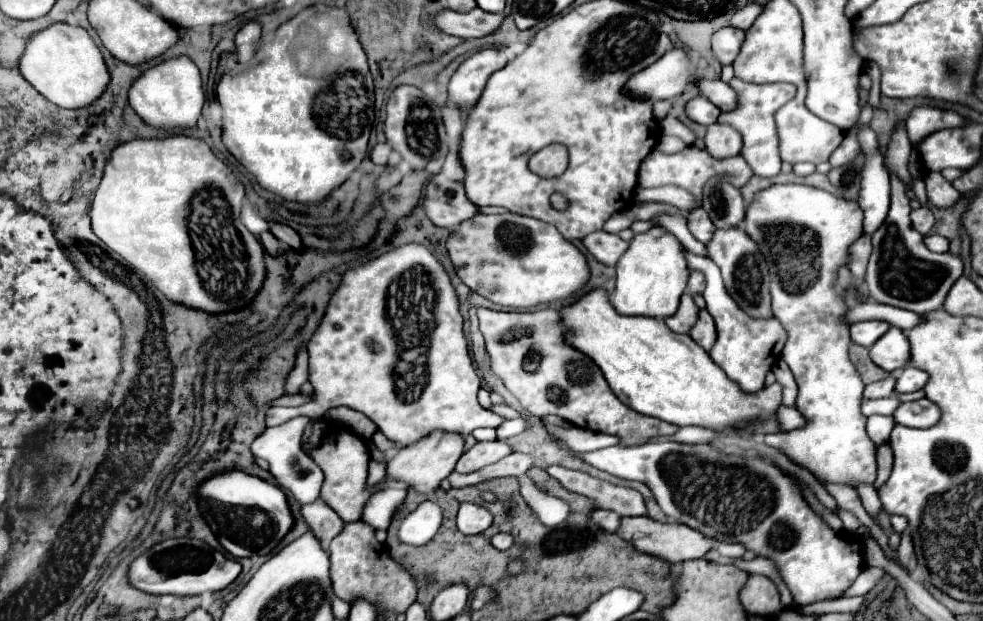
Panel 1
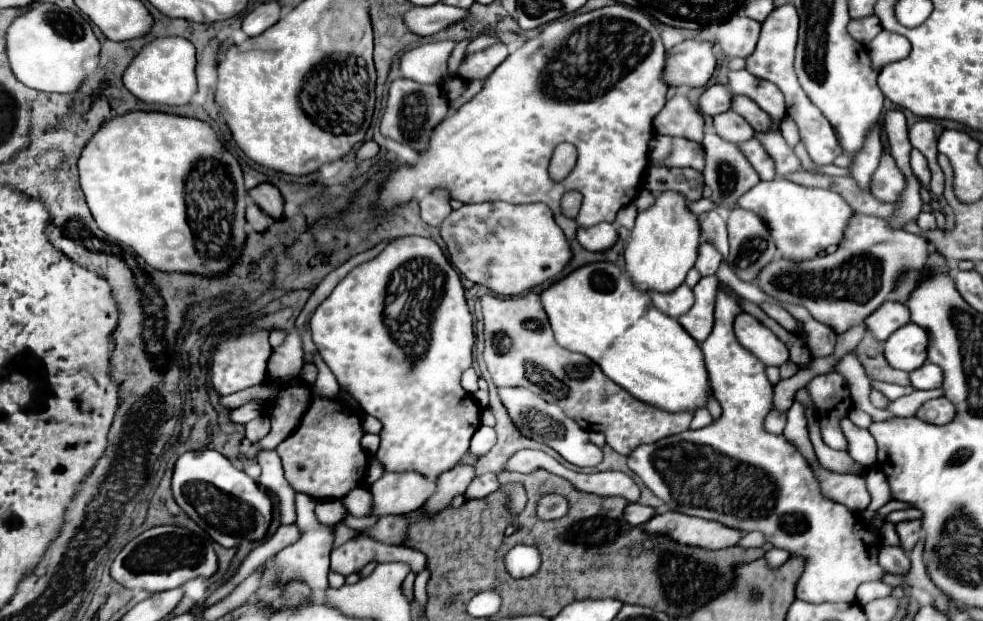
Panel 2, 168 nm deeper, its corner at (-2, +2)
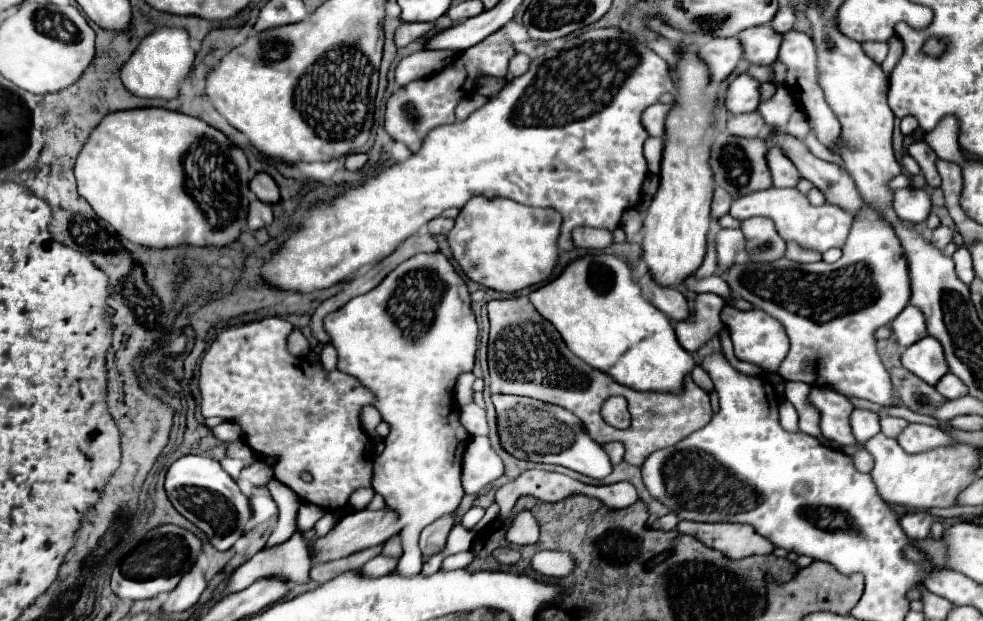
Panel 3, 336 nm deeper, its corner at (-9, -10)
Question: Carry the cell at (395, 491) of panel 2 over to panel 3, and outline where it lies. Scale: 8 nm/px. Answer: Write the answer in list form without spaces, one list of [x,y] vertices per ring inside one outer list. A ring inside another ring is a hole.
[[[383,508],[383,510],[377,510],[377,512],[371,512],[371,510],[359,510],[359,512],[351,512],[351,514],[345,514],[341,520],[337,520],[337,524],[325,534],[325,536],[319,536],[319,538],[313,538],[311,542],[311,552],[313,556],[317,558],[317,562],[329,562],[329,560],[337,560],[337,558],[345,558],[353,552],[359,552],[363,548],[369,548],[369,546],[377,546],[377,544],[383,544],[387,542],[393,534],[397,534],[401,528],[399,528],[399,520],[395,516],[395,512]]]

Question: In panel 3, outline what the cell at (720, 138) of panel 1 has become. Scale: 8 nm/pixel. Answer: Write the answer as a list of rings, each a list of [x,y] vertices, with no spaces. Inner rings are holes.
[[[755,110],[755,112],[731,116],[727,122],[727,130],[733,136],[759,136],[767,130],[767,126],[763,122],[763,116]]]

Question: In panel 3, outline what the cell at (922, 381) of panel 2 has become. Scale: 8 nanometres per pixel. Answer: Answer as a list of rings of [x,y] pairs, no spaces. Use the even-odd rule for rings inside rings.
[[[951,372],[947,376],[943,376],[943,380],[939,380],[939,386],[935,386],[935,388],[939,388],[939,394],[947,396],[949,400],[967,394],[967,386]]]

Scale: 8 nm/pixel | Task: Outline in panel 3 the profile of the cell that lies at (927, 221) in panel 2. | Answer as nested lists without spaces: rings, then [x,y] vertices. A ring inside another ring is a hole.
[[[939,226],[939,228],[935,228],[935,230],[929,234],[929,240],[931,240],[931,244],[935,244],[939,250],[943,250],[943,248],[953,240],[953,230],[947,228],[947,226]]]

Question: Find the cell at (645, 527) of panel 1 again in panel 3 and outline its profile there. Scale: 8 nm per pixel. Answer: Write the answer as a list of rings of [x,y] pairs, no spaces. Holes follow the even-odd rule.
[[[683,520],[677,526],[679,532],[691,534],[709,548],[715,548],[727,556],[733,558],[745,558],[755,554],[771,554],[775,546],[771,546],[769,540],[763,536],[755,536],[755,530],[749,524],[731,524],[731,522],[717,522],[717,524],[705,524],[705,522],[687,522]]]

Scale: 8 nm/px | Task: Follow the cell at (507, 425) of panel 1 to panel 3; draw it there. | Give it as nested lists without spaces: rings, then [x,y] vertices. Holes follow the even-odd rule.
[[[475,404],[461,406],[459,420],[461,420],[461,424],[467,428],[467,432],[471,436],[487,436],[487,432],[489,432],[487,420],[485,420],[485,410],[475,406]]]

